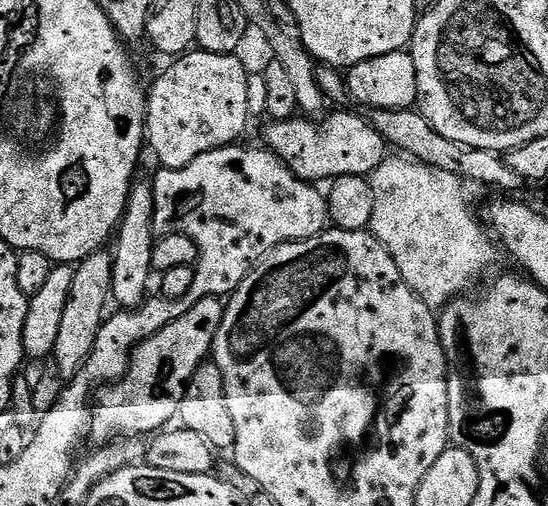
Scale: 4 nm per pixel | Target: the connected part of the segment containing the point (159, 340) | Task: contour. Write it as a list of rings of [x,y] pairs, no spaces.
[[[221,299],[196,302],[184,318],[176,318],[176,322],[164,326],[164,330],[135,349],[130,368],[121,380],[98,389],[92,401],[94,417],[90,423],[89,439],[101,446],[119,439],[123,434],[154,434],[165,429],[171,423],[169,420],[177,417],[187,382],[211,355],[223,311]]]

